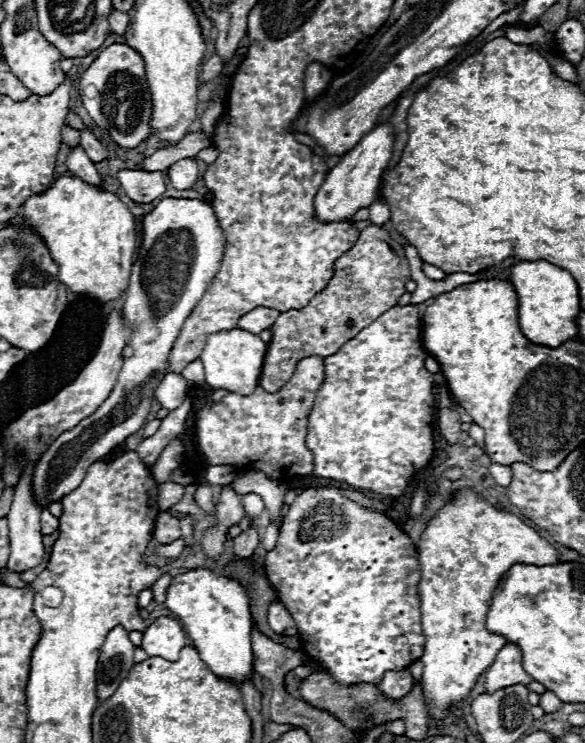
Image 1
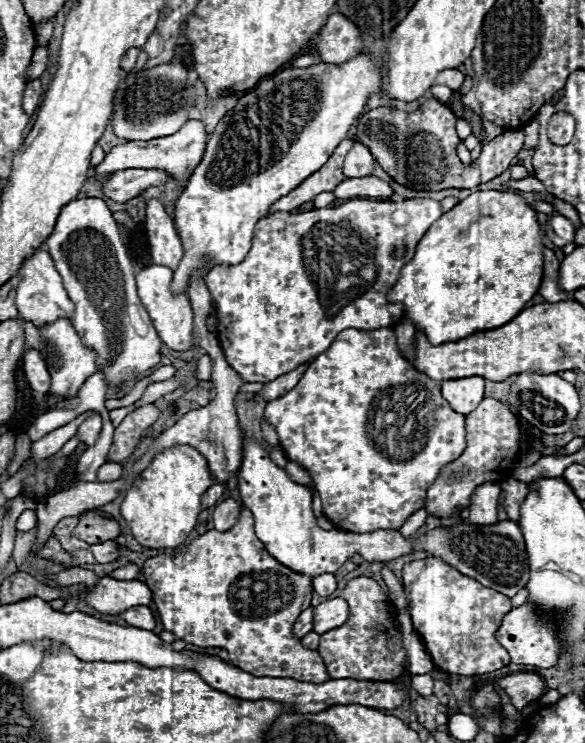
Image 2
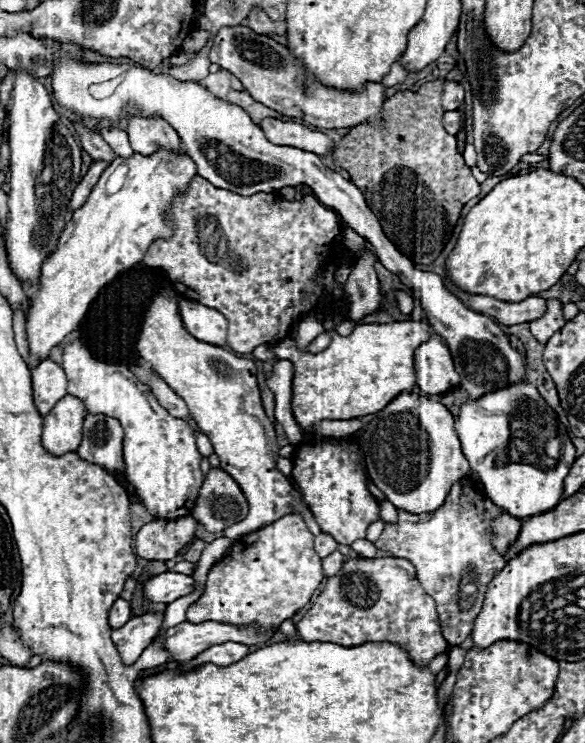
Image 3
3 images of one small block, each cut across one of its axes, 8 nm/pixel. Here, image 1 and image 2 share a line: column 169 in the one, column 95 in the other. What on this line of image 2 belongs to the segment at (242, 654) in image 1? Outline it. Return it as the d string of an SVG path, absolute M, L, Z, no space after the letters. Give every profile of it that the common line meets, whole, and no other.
M100 578L94 590L84 592L86 602L102 614L120 614L132 606L150 604L152 592L140 580L114 580L114 578Z

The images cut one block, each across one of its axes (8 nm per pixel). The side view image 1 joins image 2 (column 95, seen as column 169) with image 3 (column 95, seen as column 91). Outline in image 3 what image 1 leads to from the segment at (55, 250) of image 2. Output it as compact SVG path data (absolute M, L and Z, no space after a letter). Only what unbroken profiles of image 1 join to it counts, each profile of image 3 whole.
M88 414L84 418L84 438L78 448L78 456L104 468L108 474L122 474L122 436L124 430L116 418L104 414Z

